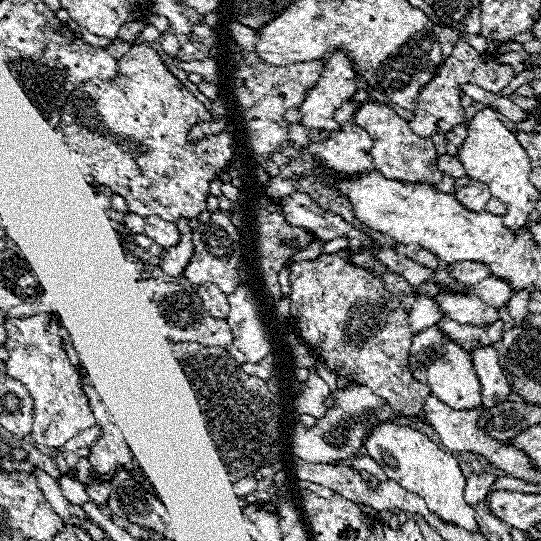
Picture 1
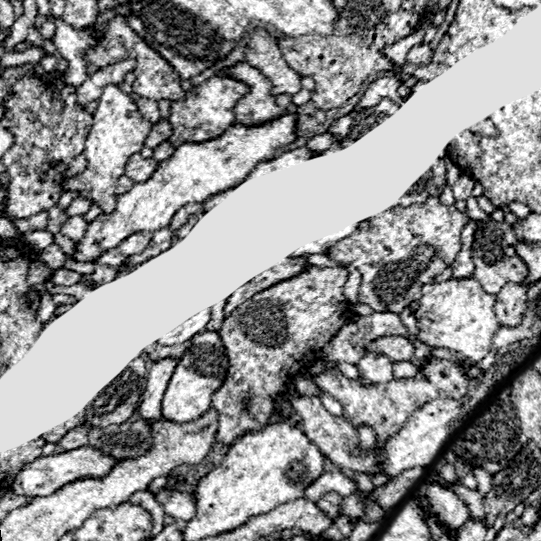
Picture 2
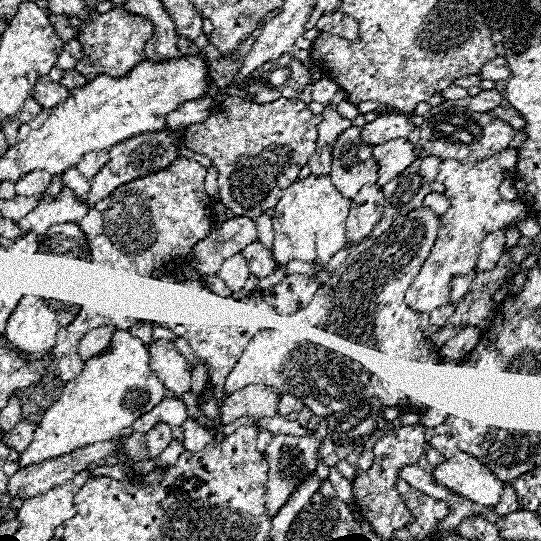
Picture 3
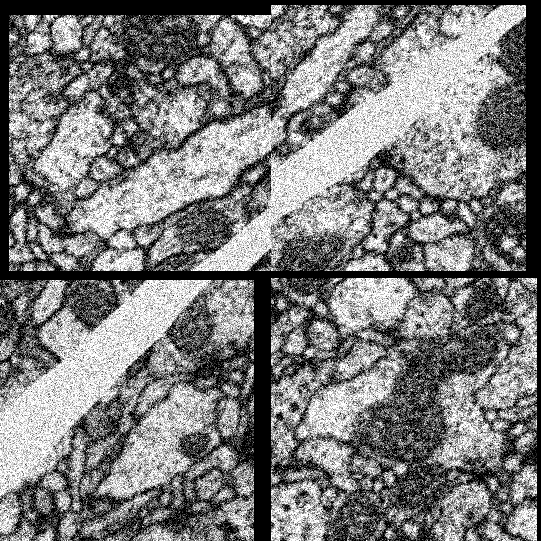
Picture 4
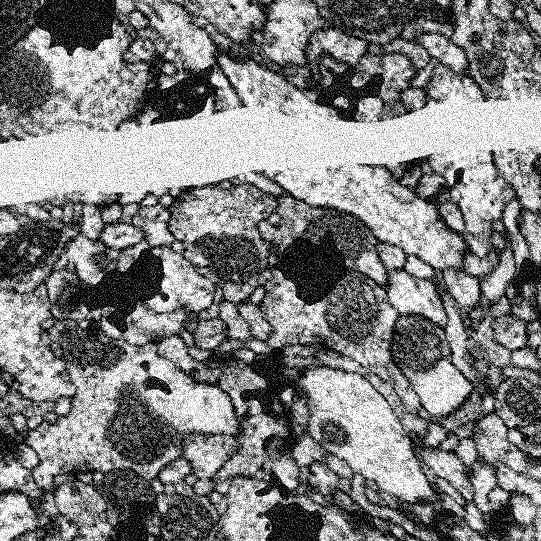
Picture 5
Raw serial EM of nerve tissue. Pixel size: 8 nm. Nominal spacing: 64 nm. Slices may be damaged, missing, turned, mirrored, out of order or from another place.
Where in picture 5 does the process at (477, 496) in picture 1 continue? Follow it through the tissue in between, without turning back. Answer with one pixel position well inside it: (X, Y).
(446, 488)

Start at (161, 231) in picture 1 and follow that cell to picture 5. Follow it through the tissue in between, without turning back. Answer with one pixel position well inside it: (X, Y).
(121, 237)

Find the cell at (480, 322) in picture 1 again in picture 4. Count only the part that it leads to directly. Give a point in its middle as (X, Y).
(123, 266)

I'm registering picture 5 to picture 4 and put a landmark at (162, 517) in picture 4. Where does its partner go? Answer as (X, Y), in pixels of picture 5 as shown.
(373, 517)

